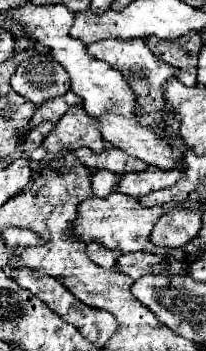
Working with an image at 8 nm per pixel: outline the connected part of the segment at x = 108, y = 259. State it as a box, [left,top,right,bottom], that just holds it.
[87,241,119,269]

